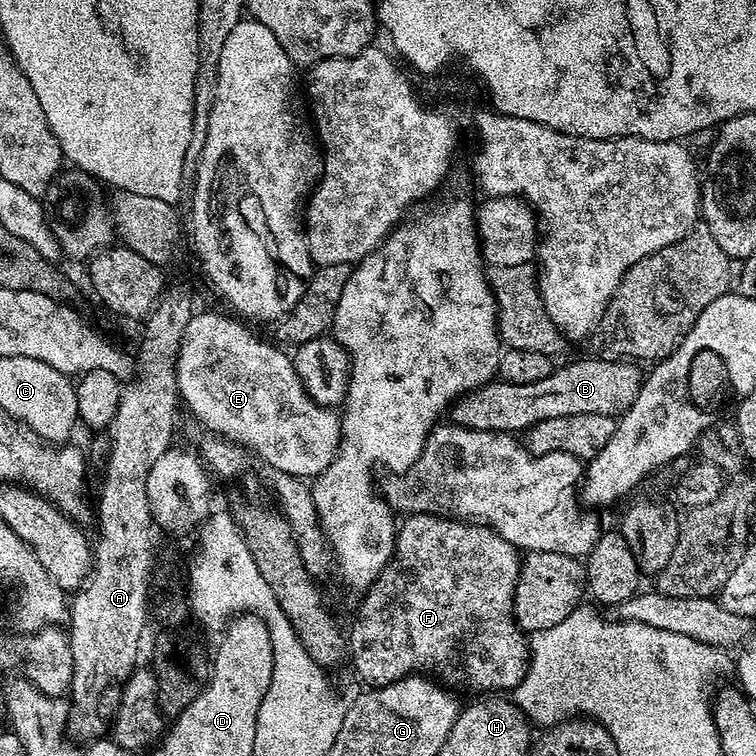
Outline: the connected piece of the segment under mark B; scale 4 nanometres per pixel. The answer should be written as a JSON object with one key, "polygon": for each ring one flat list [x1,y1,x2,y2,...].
{"polygon":[[576,360,573,364,564,364,561,368,553,367,546,378,541,378,538,382,531,382,525,385,512,385,506,380,499,378,493,379,491,382,484,384,480,388,473,388,467,394,460,397,450,409,451,423,462,426,463,428,473,428,479,432,506,432,509,434,524,434,528,429,533,428,538,422,546,422,546,418,562,418,563,416,577,416,578,414,606,414,613,418,619,417,634,402,634,398,638,398,640,386,642,383,642,372,639,372,632,364,627,364,624,360]]}

